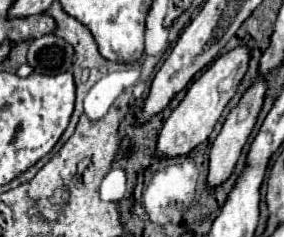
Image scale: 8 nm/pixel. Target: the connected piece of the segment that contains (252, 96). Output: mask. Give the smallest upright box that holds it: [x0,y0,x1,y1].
[207,81,267,189]

